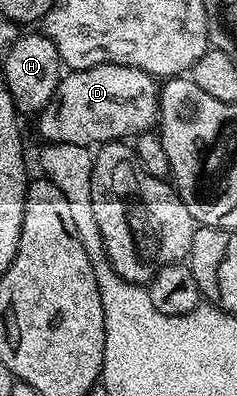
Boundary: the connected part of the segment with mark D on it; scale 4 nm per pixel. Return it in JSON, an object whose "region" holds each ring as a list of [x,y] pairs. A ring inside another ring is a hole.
{"region":[[[98,64],[68,71],[60,79],[55,97],[38,113],[40,141],[102,146],[142,136],[156,127],[160,87],[156,77],[133,66]]]}

